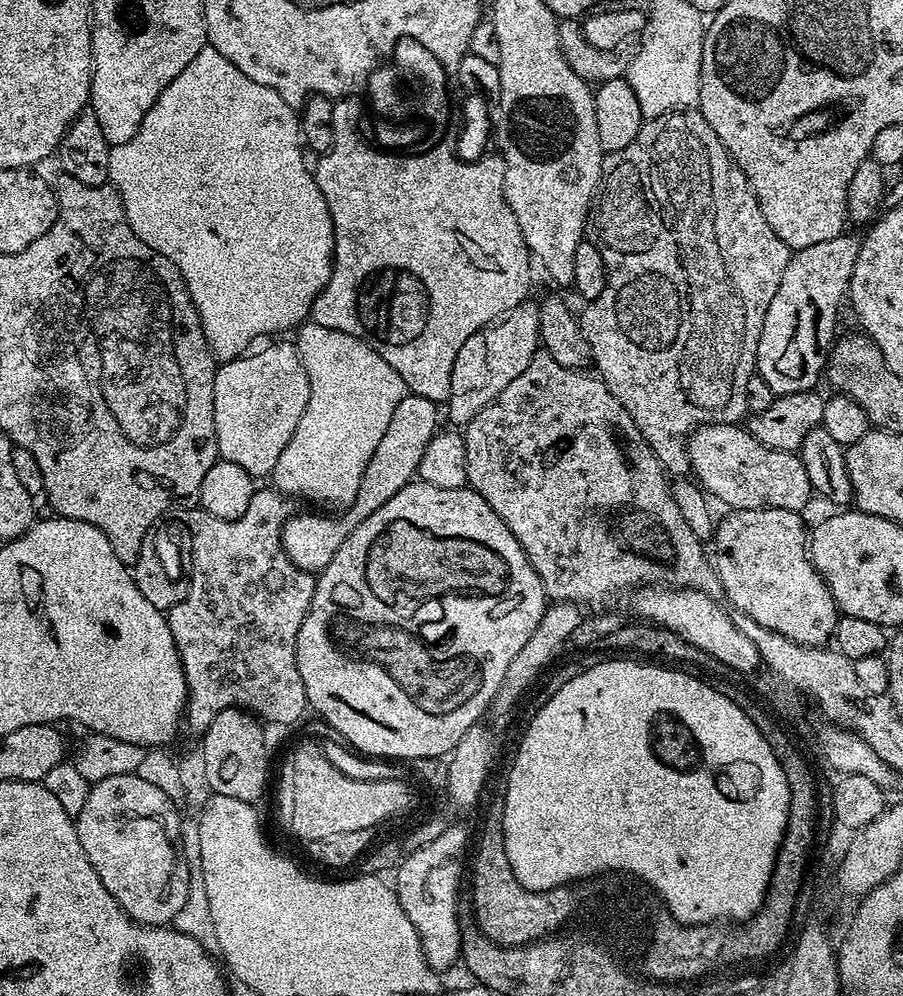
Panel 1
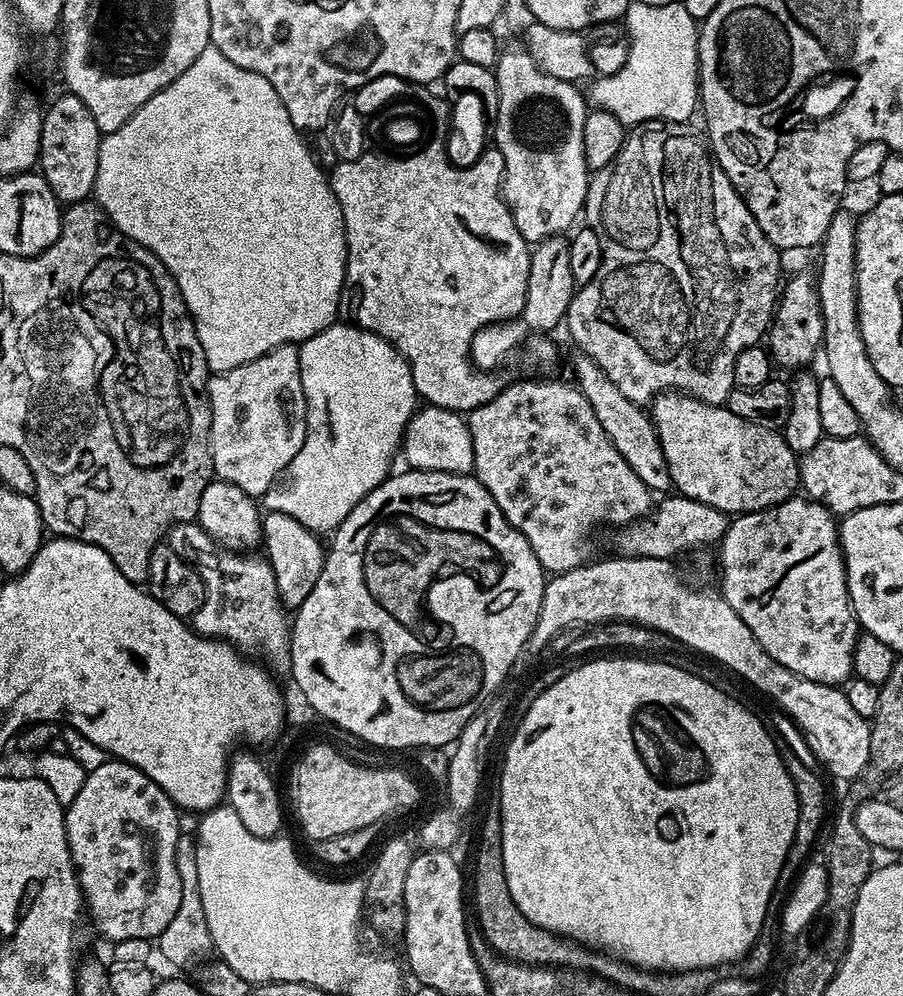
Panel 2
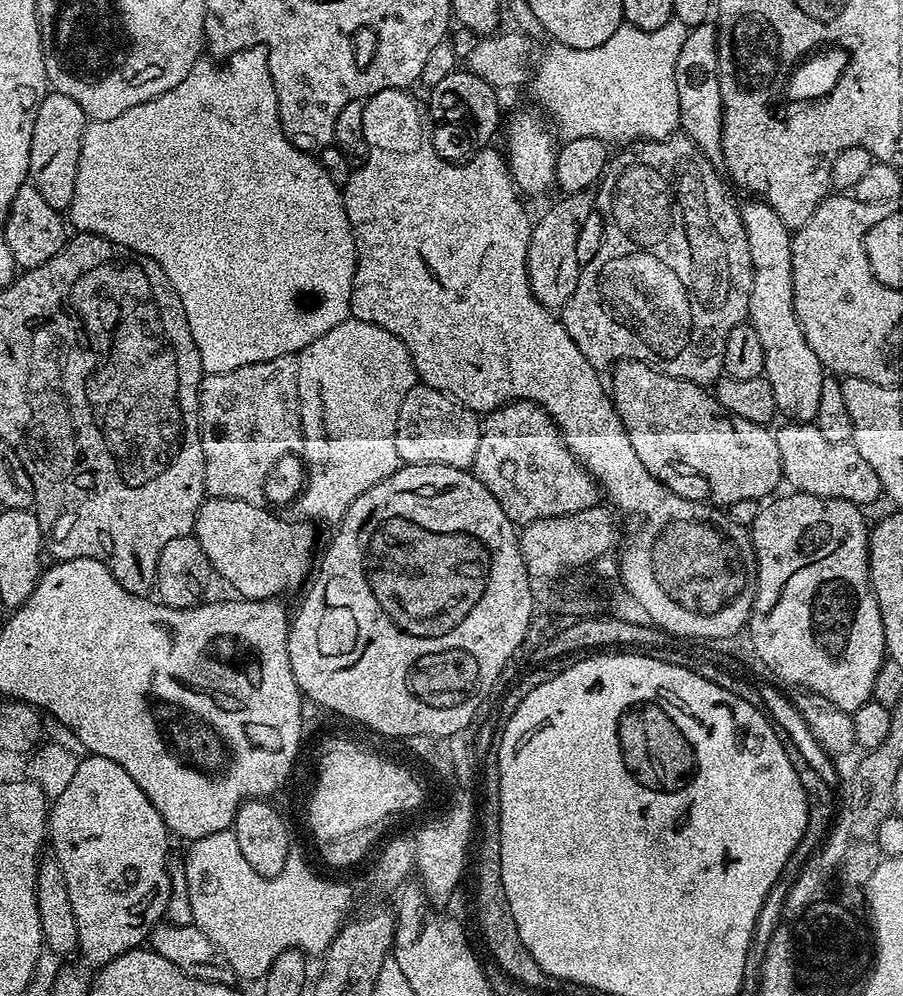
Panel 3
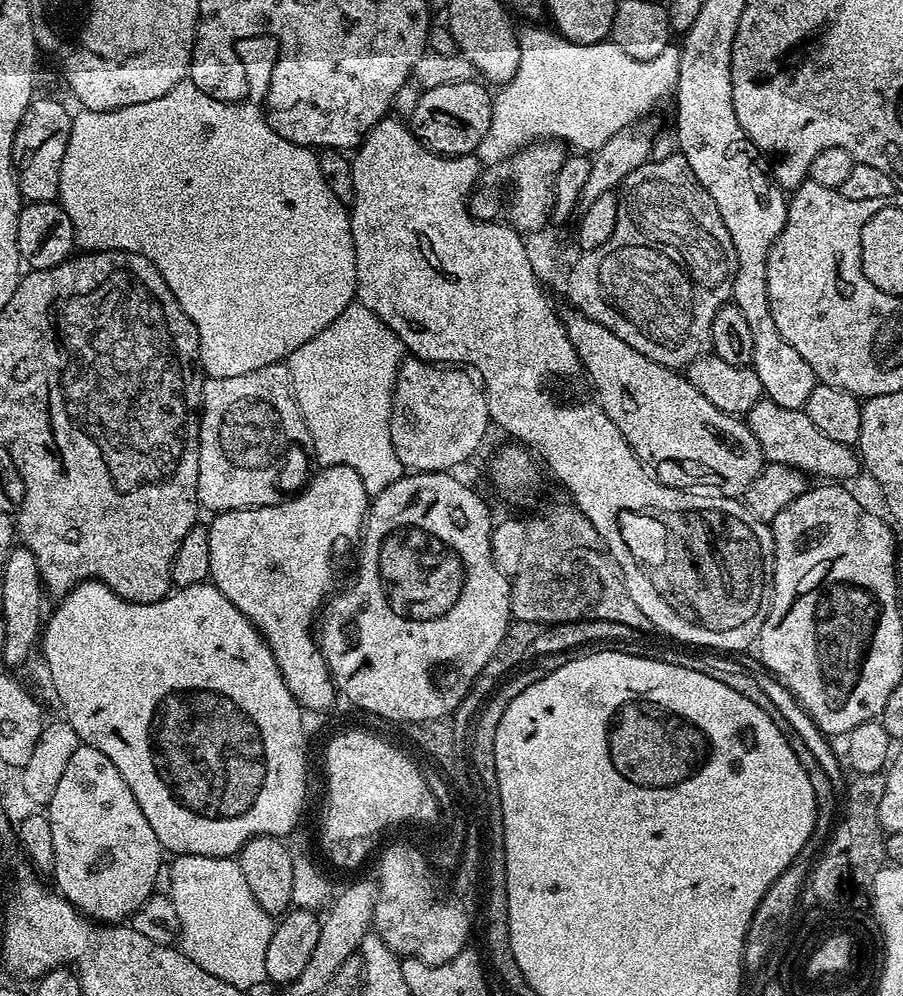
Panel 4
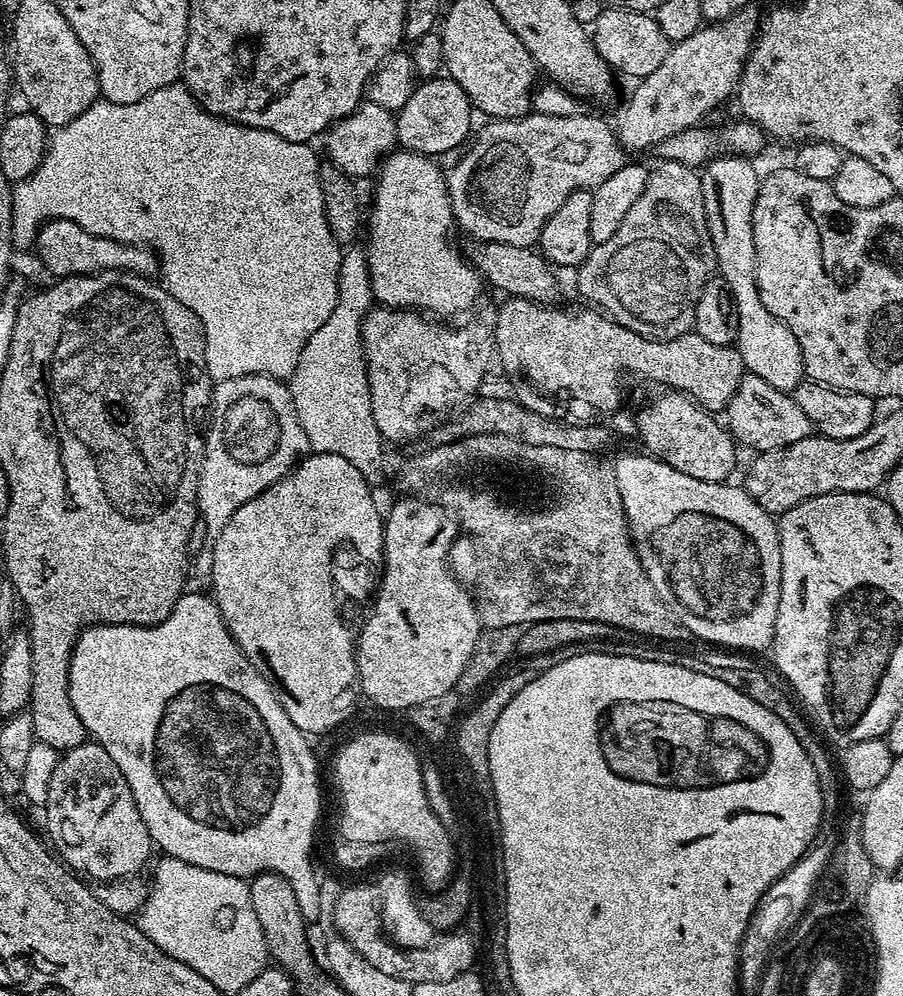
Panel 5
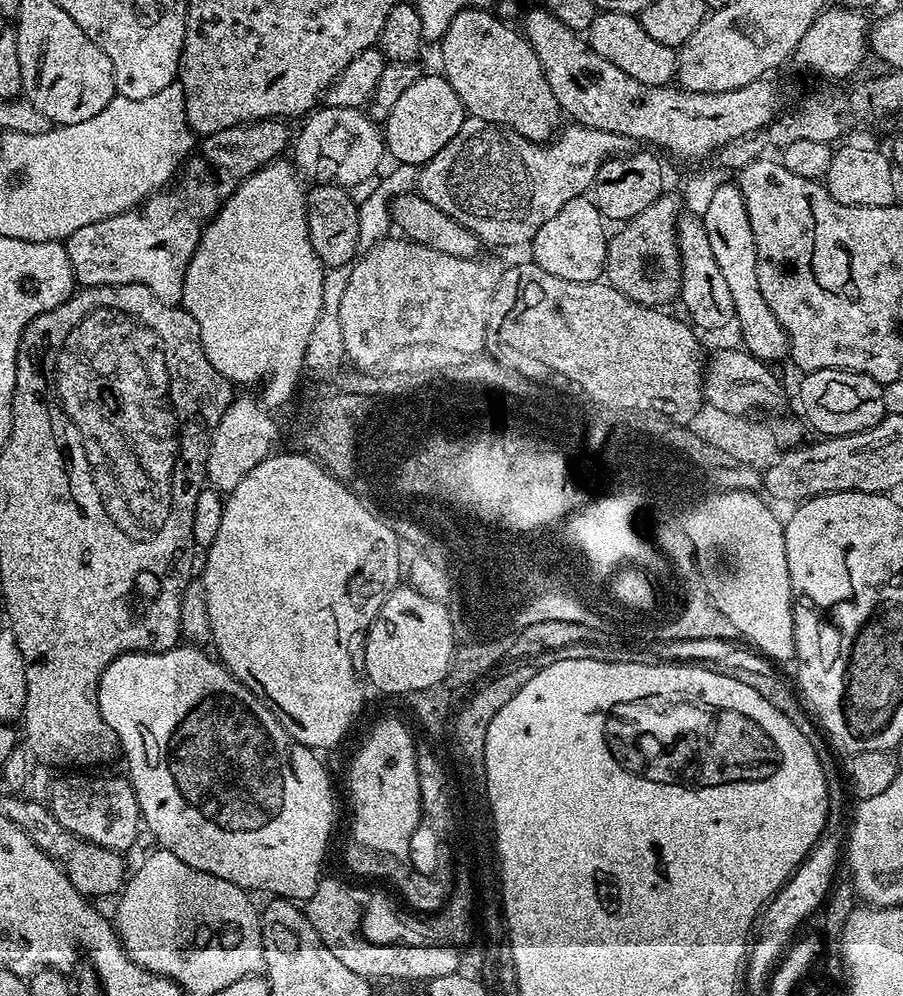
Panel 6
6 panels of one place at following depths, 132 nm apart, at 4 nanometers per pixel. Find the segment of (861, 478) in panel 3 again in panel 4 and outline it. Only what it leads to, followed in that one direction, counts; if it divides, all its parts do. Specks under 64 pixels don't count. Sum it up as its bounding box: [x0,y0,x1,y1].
[746,398,862,482]

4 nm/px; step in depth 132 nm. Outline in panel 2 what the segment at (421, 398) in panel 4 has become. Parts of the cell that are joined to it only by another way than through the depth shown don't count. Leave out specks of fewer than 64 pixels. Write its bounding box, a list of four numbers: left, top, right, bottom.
[402,407,474,476]

